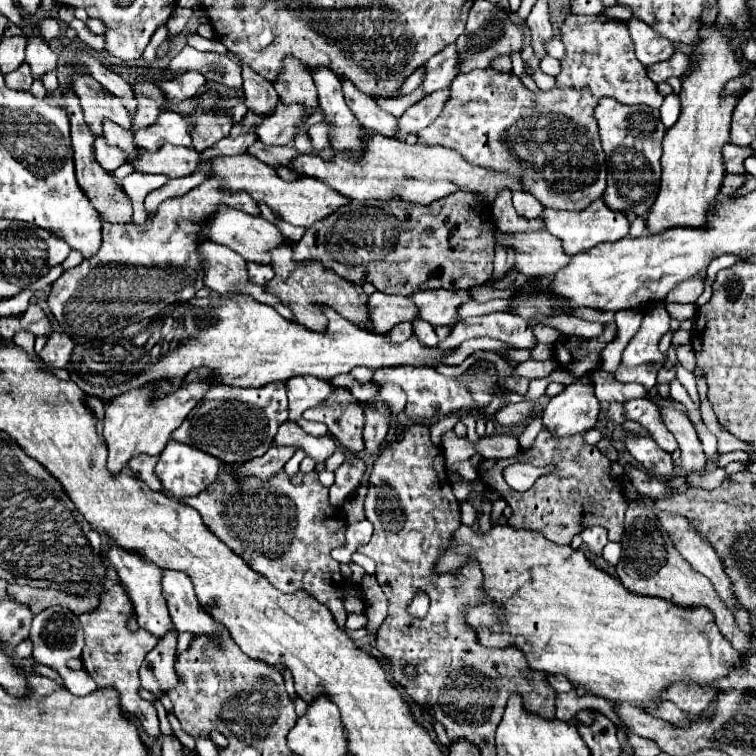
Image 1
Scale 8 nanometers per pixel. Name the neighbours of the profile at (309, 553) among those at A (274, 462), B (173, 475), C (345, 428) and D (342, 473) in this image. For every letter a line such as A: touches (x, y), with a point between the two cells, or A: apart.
A: touches (255, 476)
B: touches (218, 474)
C: apart
D: touches (330, 501)

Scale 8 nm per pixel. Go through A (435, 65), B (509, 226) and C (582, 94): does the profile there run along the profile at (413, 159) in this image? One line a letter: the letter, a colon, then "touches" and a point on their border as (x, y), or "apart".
A: apart
B: touches (500, 190)
C: touches (471, 163)

